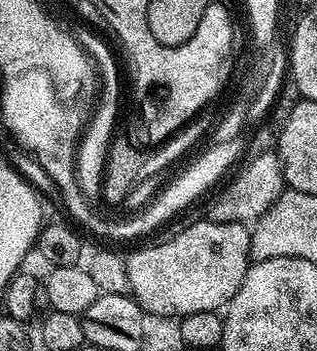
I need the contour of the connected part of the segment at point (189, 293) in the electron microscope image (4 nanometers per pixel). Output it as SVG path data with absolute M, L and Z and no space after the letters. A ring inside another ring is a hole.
M194 222L186 226L175 238L146 246L126 258L126 271L130 280L130 294L148 314L159 314L181 320L192 312L221 311L230 305L232 296L244 284L244 276L251 264L250 236L252 230L244 222Z

